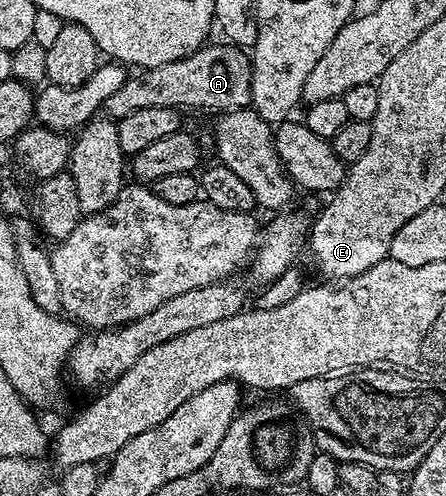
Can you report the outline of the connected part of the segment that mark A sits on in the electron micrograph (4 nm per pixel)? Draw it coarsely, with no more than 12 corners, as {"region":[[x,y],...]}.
{"region":[[204,44],[128,76],[105,99],[118,119],[141,107],[250,106],[251,59]]}

